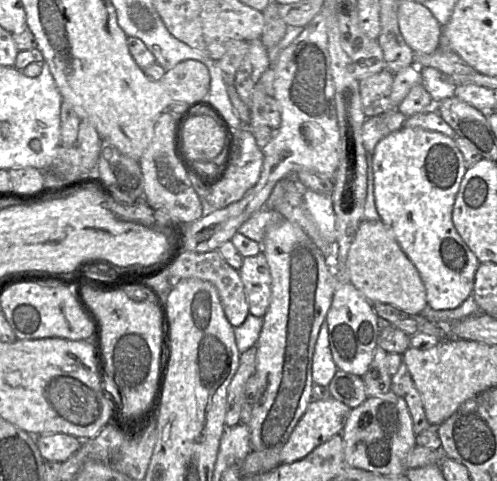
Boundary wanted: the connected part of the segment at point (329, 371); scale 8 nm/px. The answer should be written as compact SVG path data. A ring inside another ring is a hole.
M326 321L320 327L313 354L313 383L327 387L338 368L334 363L329 344L329 327Z

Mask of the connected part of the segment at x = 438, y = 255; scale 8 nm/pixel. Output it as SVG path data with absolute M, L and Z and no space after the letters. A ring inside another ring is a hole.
M403 127L379 141L372 168L377 212L419 272L429 308L457 308L472 296L480 262L452 221L456 195L467 170L454 140L439 132Z

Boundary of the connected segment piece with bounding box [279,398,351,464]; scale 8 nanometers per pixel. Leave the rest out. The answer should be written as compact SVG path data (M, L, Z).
M334 398L312 400L279 453L280 464L305 458L316 447L342 433L351 408Z

